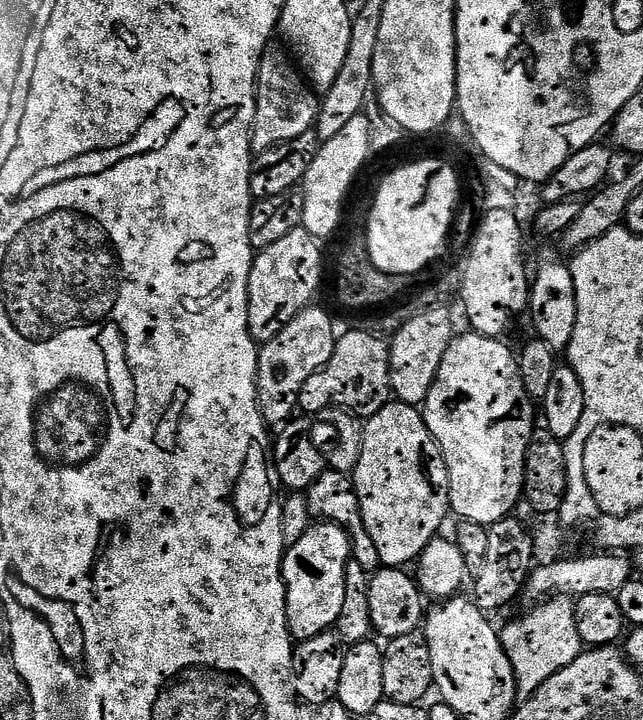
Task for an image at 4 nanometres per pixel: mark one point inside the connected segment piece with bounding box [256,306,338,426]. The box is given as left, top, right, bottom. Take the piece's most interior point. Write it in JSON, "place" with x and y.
{"place":[286,363]}

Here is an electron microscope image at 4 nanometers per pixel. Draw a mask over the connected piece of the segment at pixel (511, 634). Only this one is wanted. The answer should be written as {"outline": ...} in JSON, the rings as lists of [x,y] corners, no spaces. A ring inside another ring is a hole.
{"outline":[[[549,598],[537,603],[525,616],[509,622],[500,632],[500,641],[516,675],[516,694],[521,701],[530,700],[554,674],[580,657],[582,645],[578,638],[575,609],[564,610],[561,599]]]}

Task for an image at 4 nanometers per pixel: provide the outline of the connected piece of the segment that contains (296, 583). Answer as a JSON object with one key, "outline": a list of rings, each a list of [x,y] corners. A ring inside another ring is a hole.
{"outline":[[[327,522],[313,523],[313,528],[308,528],[296,541],[287,545],[284,554],[284,585],[288,593],[286,594],[286,610],[288,611],[288,629],[292,631],[292,639],[296,642],[303,642],[314,638],[315,636],[321,636],[323,632],[329,631],[338,622],[338,618],[342,614],[342,602],[346,599],[346,574],[348,573],[348,563],[354,559],[352,554],[352,538],[348,535],[345,528],[340,528],[336,524],[330,524]]]}

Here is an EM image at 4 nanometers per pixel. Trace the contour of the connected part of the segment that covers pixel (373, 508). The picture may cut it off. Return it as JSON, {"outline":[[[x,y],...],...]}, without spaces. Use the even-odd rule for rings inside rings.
{"outline":[[[389,402],[378,414],[367,417],[364,425],[362,458],[354,473],[358,502],[362,510],[362,522],[378,550],[378,558],[385,568],[403,568],[415,565],[426,546],[437,539],[444,519],[450,516],[448,502],[448,471],[440,447],[424,421],[419,407],[399,402]]]}

